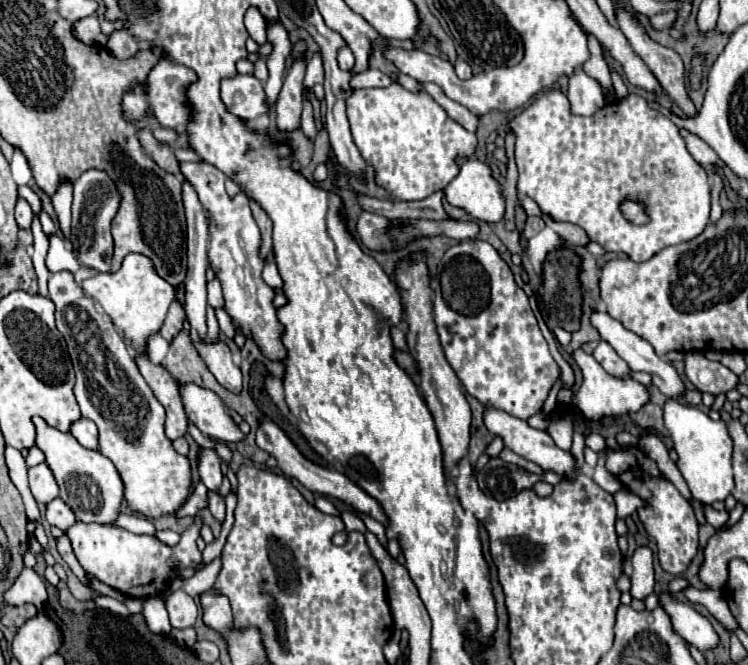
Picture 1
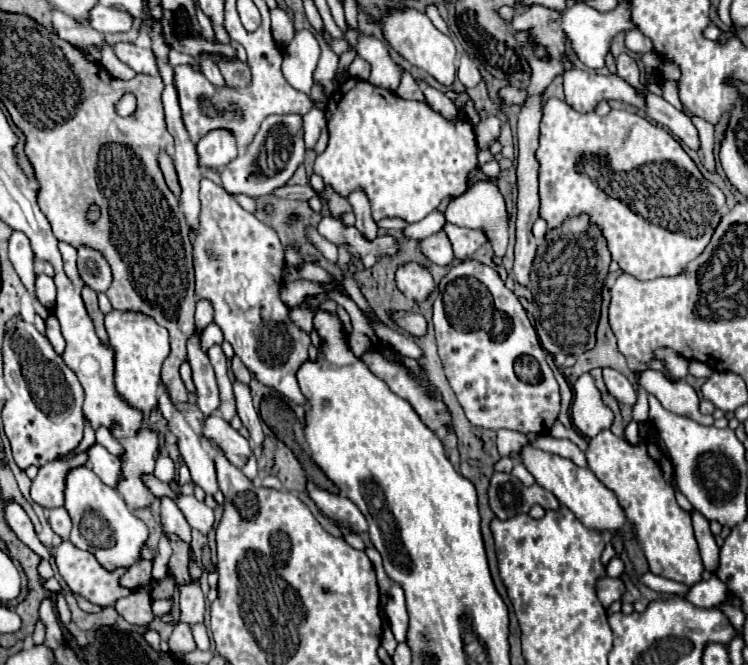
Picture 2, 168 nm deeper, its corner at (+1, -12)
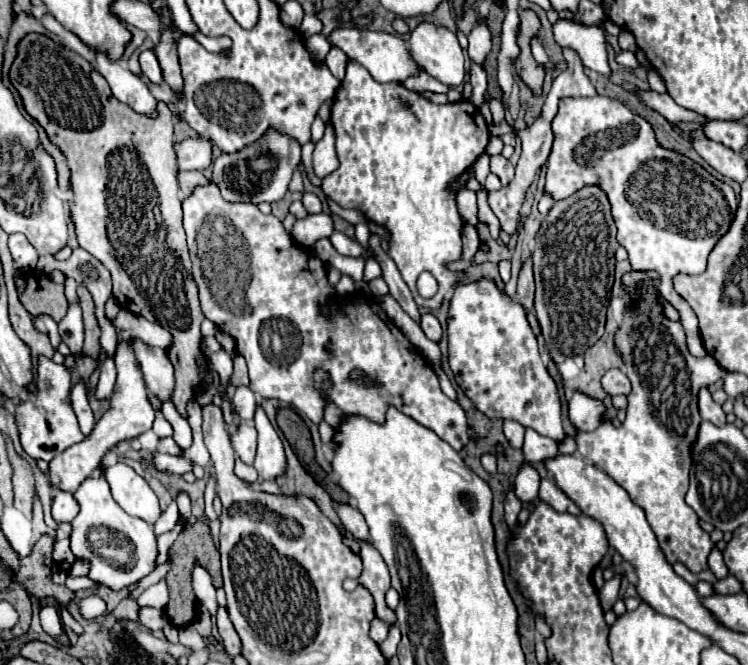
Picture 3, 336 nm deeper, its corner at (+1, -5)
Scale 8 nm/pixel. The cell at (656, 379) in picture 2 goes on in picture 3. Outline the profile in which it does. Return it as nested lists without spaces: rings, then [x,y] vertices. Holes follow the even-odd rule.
[[[700,389],[700,393],[698,393],[698,409],[700,409],[702,419],[706,419],[706,421],[710,421],[710,423],[714,423],[718,427],[726,423],[726,415],[724,415],[722,407],[712,401],[708,389]]]

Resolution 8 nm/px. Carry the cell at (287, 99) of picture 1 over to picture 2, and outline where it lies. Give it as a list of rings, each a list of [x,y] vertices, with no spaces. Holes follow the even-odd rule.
[[[268,116],[246,154],[238,154],[230,164],[220,170],[222,188],[228,194],[244,194],[250,198],[270,196],[276,188],[284,186],[304,160],[304,140],[302,140],[302,118],[300,116]]]

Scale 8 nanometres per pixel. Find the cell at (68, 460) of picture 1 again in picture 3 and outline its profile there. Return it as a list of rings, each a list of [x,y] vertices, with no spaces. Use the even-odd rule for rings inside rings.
[[[102,475],[86,477],[74,491],[74,499],[80,505],[80,513],[72,521],[70,547],[78,559],[88,559],[92,563],[88,577],[110,589],[124,589],[154,569],[158,551],[152,525],[120,509],[120,505],[112,499],[110,487]]]

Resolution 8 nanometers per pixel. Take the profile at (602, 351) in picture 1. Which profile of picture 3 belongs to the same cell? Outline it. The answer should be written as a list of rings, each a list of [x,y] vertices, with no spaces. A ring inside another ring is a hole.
[[[610,369],[606,371],[606,375],[602,377],[602,387],[608,395],[628,395],[630,393],[630,381],[628,377],[620,371],[620,369]]]

